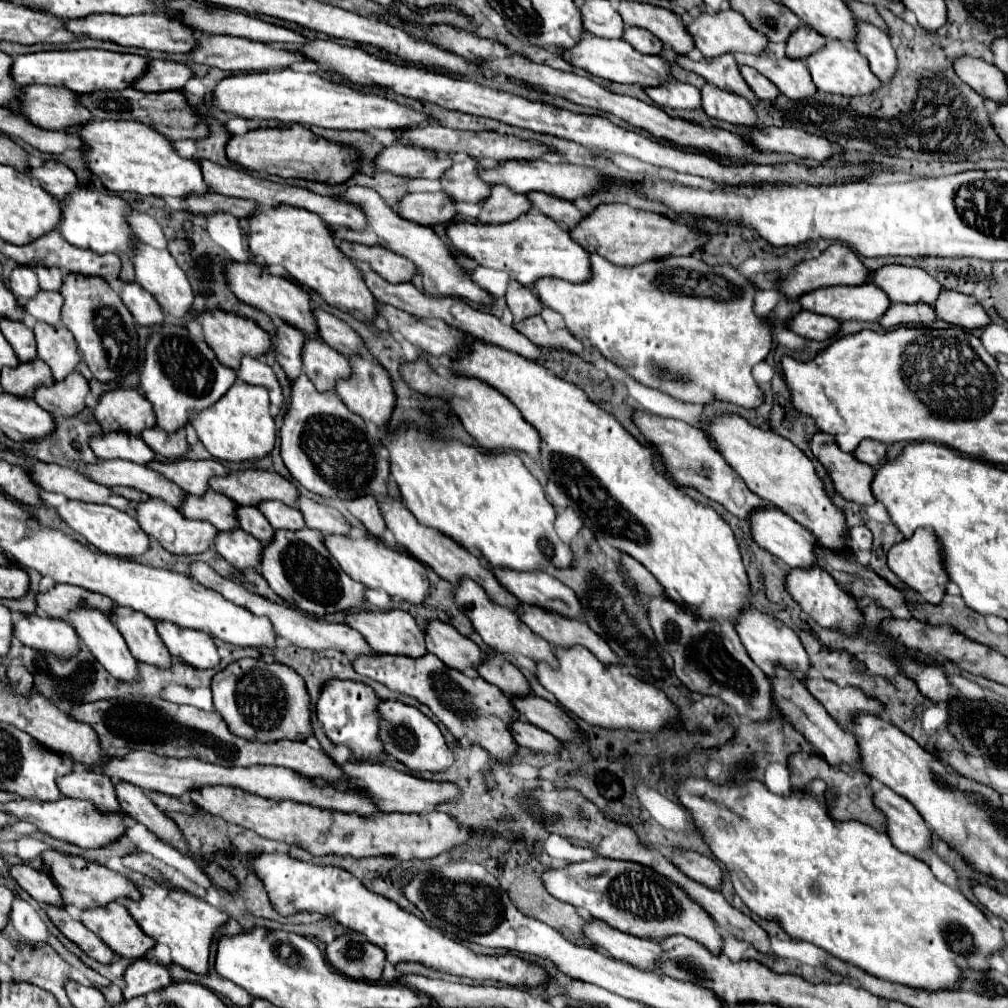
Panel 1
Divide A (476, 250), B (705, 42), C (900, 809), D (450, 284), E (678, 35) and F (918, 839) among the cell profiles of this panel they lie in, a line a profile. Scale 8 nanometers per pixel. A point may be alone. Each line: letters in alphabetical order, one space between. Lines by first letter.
A
B
C F
D
E

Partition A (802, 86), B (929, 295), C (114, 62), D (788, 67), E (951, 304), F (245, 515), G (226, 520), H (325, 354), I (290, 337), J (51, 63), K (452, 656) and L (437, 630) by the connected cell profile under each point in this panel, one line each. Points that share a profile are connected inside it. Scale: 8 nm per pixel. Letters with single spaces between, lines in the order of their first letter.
A D
B
C J
E
F
G
H
I
K L

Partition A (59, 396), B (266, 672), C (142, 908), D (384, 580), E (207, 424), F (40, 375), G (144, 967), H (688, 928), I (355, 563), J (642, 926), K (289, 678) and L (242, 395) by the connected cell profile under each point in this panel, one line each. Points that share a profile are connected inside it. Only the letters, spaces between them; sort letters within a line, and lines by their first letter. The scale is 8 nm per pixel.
A
B K
C
D I
E L
F
G
H J

